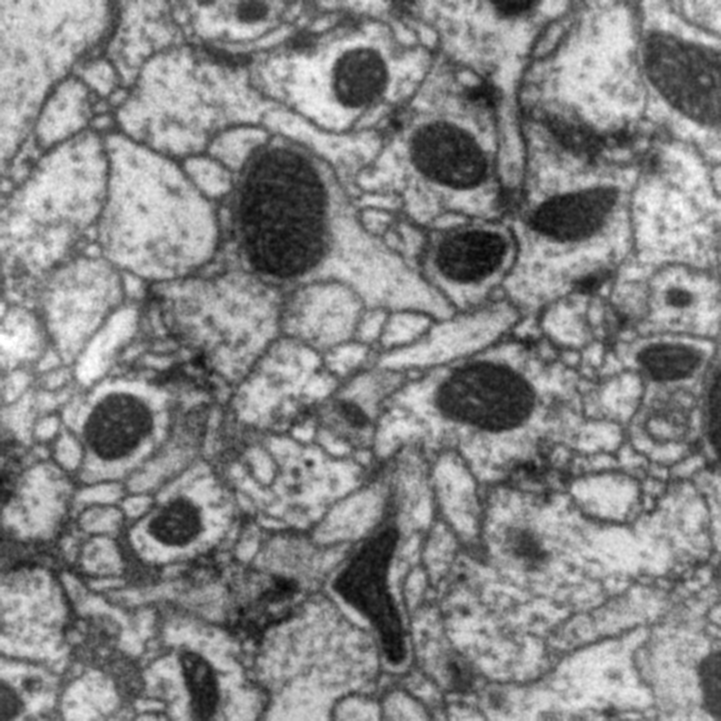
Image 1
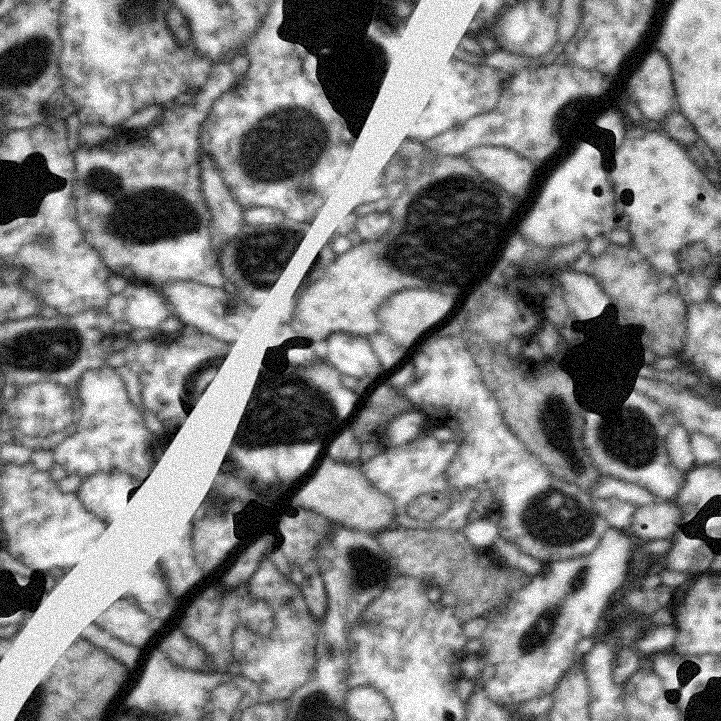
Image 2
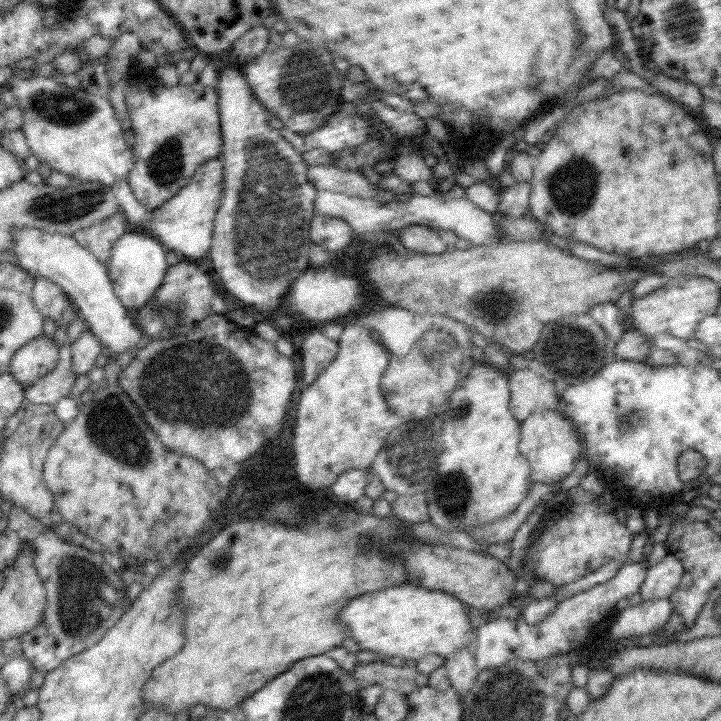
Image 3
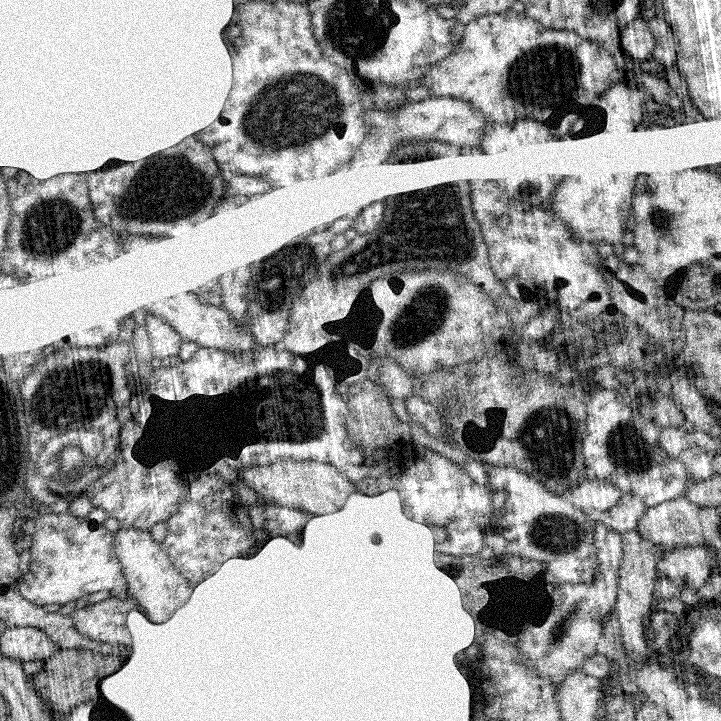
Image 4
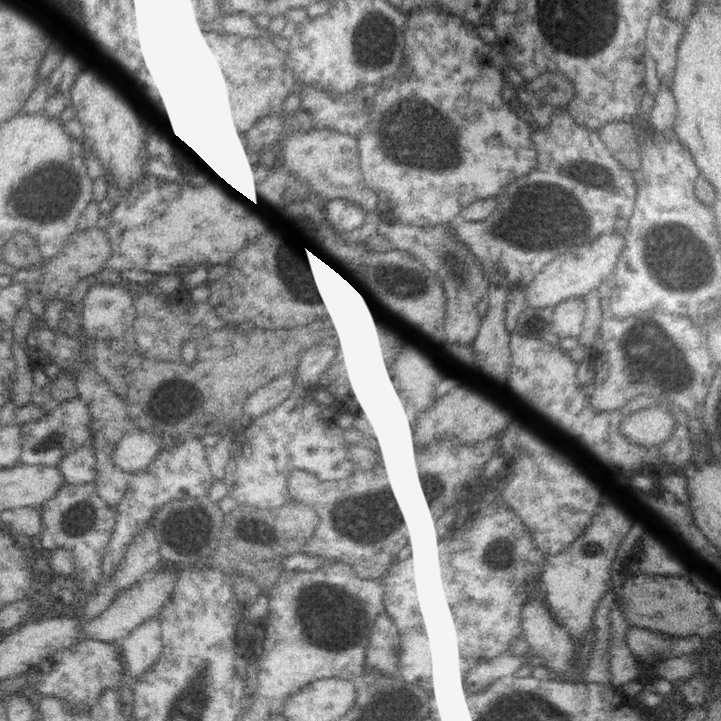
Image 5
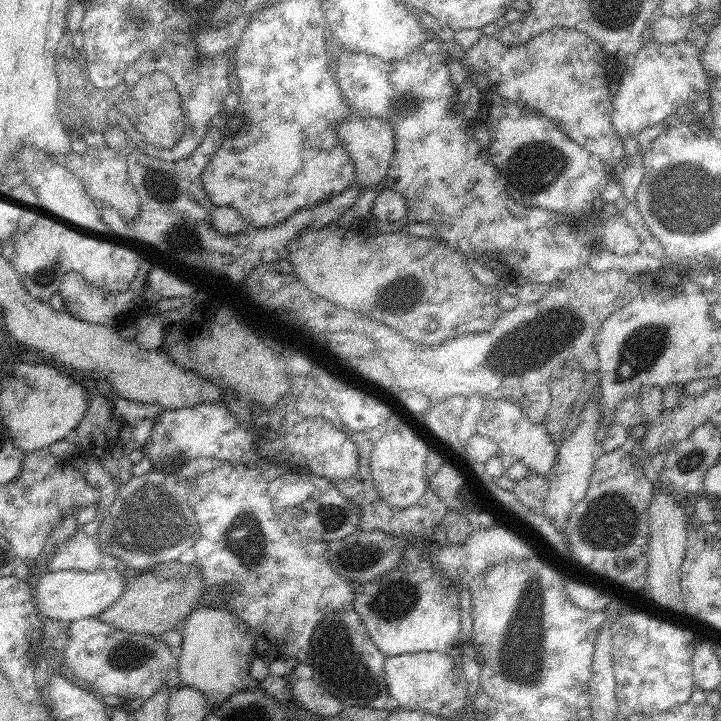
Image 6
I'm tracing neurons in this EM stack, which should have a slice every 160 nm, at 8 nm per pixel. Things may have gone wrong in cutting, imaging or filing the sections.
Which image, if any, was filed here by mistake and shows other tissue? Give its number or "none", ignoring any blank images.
3

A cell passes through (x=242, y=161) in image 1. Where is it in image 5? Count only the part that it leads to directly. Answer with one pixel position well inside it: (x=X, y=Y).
(x=329, y=161)

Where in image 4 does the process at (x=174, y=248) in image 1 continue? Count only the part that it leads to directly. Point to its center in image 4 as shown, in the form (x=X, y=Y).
(x=593, y=200)

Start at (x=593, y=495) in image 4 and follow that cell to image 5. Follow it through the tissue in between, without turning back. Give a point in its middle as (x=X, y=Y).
(x=137, y=451)

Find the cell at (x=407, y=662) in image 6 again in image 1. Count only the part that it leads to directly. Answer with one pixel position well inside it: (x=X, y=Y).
(x=353, y=716)

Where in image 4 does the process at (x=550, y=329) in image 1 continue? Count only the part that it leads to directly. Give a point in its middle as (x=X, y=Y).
(x=164, y=343)

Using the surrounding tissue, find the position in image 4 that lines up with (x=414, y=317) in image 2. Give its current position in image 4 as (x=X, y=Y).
(x=391, y=313)

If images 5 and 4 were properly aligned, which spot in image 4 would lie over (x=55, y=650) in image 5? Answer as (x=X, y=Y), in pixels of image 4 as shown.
(x=669, y=687)

